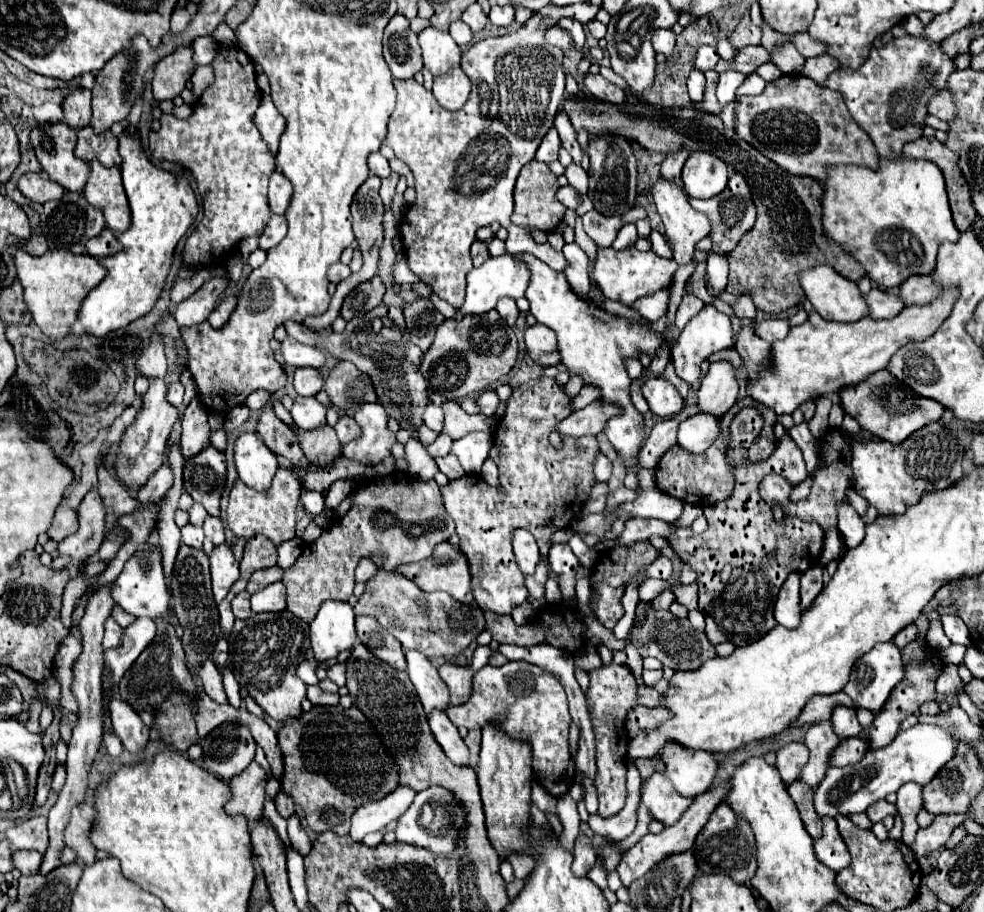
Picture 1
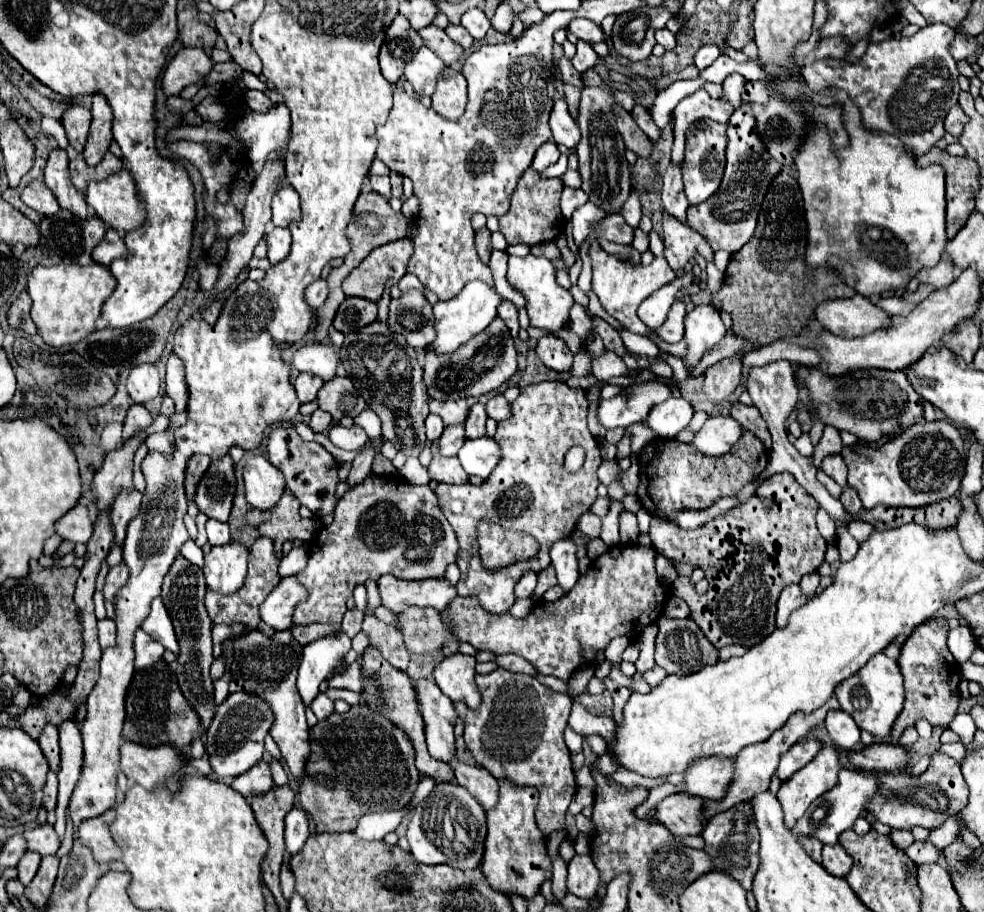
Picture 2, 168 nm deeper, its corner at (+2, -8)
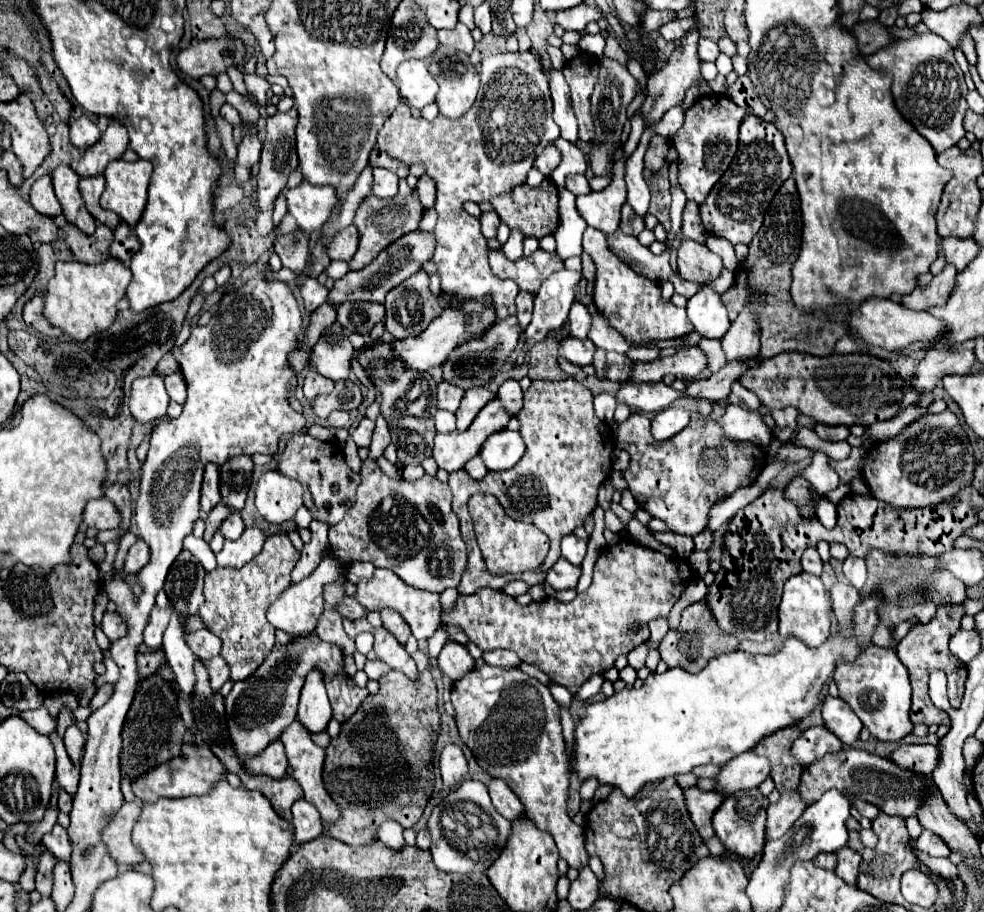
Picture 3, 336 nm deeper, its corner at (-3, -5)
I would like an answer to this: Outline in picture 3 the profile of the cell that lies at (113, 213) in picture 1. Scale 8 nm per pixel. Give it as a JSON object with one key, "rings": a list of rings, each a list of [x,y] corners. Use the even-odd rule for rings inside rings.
{"rings":[[[115,160],[105,170],[105,192],[101,206],[115,212],[123,222],[135,226],[147,204],[147,186],[153,164],[147,160]]]}

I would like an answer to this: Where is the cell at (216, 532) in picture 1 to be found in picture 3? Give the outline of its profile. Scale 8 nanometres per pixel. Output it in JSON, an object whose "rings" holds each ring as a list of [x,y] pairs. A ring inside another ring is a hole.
{"rings":[[[231,512],[231,516],[221,524],[221,532],[227,540],[237,540],[245,530],[245,524],[239,516],[239,512]]]}

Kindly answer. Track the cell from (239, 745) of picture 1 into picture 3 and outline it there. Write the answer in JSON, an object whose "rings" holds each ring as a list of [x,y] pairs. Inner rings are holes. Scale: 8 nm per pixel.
{"rings":[[[309,634],[309,636],[297,636],[289,644],[273,648],[263,664],[243,682],[235,682],[229,696],[225,698],[227,708],[227,724],[231,732],[233,746],[237,748],[239,756],[253,756],[267,748],[269,742],[277,740],[283,730],[295,720],[299,692],[305,682],[305,676],[311,670],[321,670],[323,682],[327,686],[327,694],[333,708],[333,718],[337,722],[347,722],[361,702],[369,696],[367,688],[359,688],[345,672],[343,668],[343,652],[337,644],[323,642],[321,638]]]}

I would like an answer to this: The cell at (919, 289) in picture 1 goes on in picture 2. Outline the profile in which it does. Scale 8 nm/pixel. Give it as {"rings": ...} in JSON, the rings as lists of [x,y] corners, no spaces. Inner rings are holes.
{"rings":[[[942,255],[940,263],[938,263],[936,267],[930,267],[930,269],[924,269],[924,271],[918,271],[916,277],[920,279],[922,285],[932,285],[932,289],[938,291],[938,289],[948,287],[948,285],[954,281],[956,273],[952,271],[952,263],[948,263],[948,255]]]}

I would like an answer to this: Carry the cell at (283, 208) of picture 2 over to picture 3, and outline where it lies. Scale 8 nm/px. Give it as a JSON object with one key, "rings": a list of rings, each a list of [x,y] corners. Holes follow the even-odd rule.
{"rings":[[[309,182],[299,184],[285,196],[287,208],[295,216],[297,226],[307,234],[319,232],[333,210],[341,204],[333,186],[315,186]]]}

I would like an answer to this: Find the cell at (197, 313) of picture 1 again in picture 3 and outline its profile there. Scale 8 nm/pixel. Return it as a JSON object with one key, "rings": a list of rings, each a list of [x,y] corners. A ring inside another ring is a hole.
{"rings":[[[291,108],[287,112],[277,112],[275,116],[267,118],[267,138],[263,142],[263,152],[261,152],[261,162],[259,162],[259,206],[261,210],[267,210],[269,204],[275,202],[275,198],[285,190],[289,174],[297,168],[297,150],[295,150],[295,126],[297,126],[297,110]]]}

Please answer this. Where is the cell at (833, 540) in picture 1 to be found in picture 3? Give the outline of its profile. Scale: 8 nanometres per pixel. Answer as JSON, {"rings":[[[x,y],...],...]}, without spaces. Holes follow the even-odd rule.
{"rings":[[[821,500],[819,502],[819,510],[817,510],[817,518],[819,522],[825,526],[825,528],[833,528],[837,524],[837,510],[835,510],[835,504],[827,502],[827,500]]]}

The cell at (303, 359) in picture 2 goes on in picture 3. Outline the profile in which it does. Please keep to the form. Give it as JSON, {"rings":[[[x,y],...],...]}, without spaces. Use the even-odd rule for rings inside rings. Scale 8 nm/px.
{"rings":[[[333,322],[323,330],[319,342],[313,348],[313,366],[321,376],[331,378],[333,382],[347,380],[351,370],[353,346],[347,338],[347,332],[341,324]]]}

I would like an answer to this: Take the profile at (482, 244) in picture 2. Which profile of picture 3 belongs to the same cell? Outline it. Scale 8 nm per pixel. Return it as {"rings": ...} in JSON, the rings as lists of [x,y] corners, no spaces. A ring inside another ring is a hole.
{"rings":[[[491,210],[491,212],[483,212],[481,214],[481,230],[483,230],[485,238],[495,238],[499,224],[501,224],[501,220],[499,220],[497,212]]]}

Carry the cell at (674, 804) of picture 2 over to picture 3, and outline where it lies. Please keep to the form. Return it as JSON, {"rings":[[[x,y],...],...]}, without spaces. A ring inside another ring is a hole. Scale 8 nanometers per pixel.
{"rings":[[[693,786],[693,788],[685,790],[685,798],[687,798],[687,808],[691,814],[691,820],[695,822],[697,830],[701,832],[701,838],[709,840],[715,834],[711,820],[713,820],[715,810],[723,802],[723,796],[719,796],[717,792],[705,792],[705,790]]]}

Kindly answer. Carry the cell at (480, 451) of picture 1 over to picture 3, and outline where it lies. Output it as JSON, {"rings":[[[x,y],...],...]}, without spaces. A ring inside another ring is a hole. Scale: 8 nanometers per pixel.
{"rings":[[[501,430],[489,436],[489,440],[485,440],[481,448],[481,458],[487,470],[491,472],[513,468],[523,454],[525,454],[525,442],[519,432],[511,430]]]}

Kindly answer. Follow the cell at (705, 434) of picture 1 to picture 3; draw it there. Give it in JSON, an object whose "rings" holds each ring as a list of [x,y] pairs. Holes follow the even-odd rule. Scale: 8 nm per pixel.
{"rings":[[[729,406],[725,416],[717,420],[723,432],[733,440],[749,440],[761,448],[767,448],[773,440],[771,428],[763,422],[759,412],[745,410],[741,406]]]}

